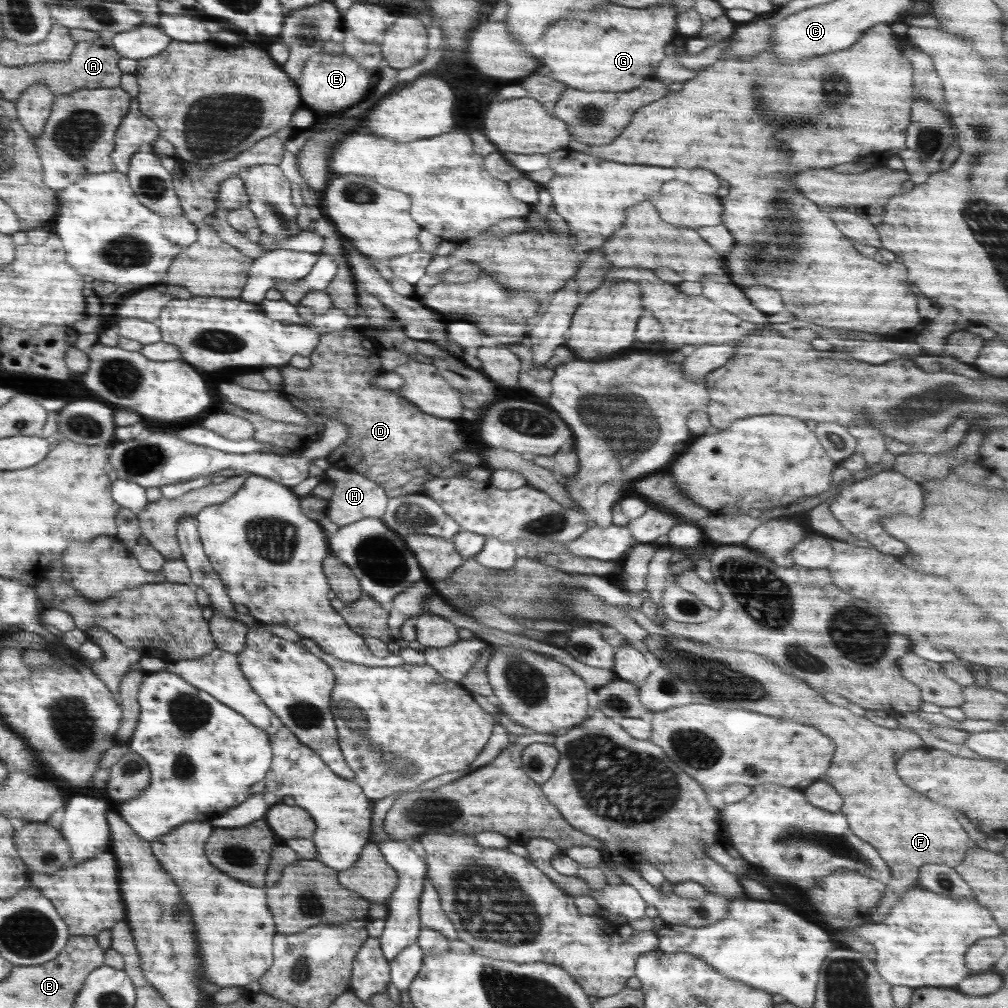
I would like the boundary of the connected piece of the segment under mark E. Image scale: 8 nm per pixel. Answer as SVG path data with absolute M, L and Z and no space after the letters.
M324 50L305 60L297 84L303 104L304 102L310 104L314 110L342 112L346 108L355 106L366 96L370 88L370 78L358 62L350 60L344 54Z

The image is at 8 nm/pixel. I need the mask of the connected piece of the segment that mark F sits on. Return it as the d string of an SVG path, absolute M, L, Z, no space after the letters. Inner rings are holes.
M647 635L644 639L647 649L658 658L657 664L666 664L668 671L674 671L680 681L684 681L694 694L704 694L708 700L723 702L723 708L742 709L741 706L758 706L762 702L762 710L770 706L770 716L782 716L782 718L812 725L830 737L836 745L832 766L828 772L822 776L824 782L830 782L830 786L844 796L844 806L839 812L844 812L848 818L850 831L858 838L872 844L878 854L886 862L887 868L891 871L892 880L888 884L888 892L884 894L880 902L869 910L868 916L864 917L863 924L878 924L882 918L890 914L893 906L898 904L906 888L910 885L918 884L919 870L926 864L940 864L950 868L959 866L965 857L965 852L972 847L972 841L960 825L958 820L954 820L952 810L930 802L926 796L914 792L908 788L906 783L898 776L895 769L895 762L898 756L910 749L924 746L922 739L913 731L890 729L880 727L864 716L854 715L846 707L839 707L828 703L822 692L812 688L807 682L800 682L801 678L792 678L780 672L772 662L768 662L762 656L756 656L752 652L728 652L728 650L718 650L712 645L704 642L694 642L693 639L686 640L677 635Z

